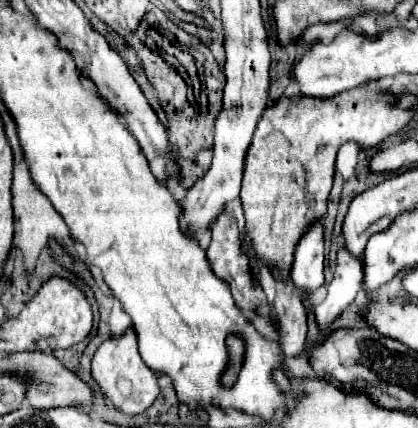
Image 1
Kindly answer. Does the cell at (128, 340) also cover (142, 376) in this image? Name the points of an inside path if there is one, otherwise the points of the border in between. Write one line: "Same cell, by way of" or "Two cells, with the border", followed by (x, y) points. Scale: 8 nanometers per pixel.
Same cell, by way of (125, 370)

